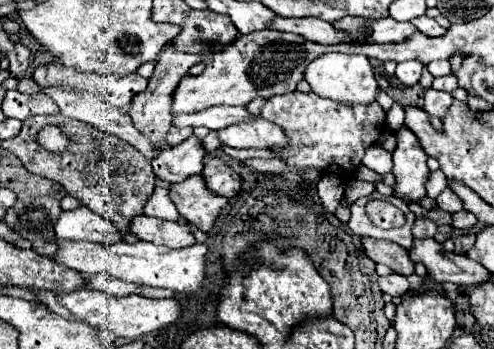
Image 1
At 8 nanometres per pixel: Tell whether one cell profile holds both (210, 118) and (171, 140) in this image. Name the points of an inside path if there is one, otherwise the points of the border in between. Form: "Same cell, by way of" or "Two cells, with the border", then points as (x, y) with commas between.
Two cells, with the border (172, 127), (192, 127), (193, 129)

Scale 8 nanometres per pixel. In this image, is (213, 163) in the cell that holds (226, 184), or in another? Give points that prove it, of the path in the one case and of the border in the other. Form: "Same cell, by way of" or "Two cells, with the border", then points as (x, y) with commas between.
Same cell, by way of (229, 183)

